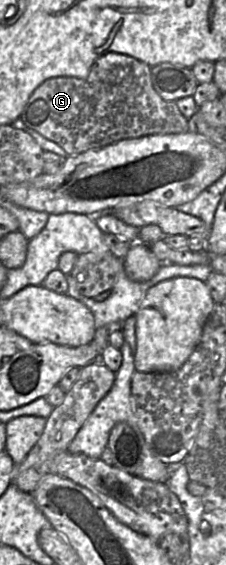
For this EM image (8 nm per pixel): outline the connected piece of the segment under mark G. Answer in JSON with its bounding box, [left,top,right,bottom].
[20,54,189,156]

